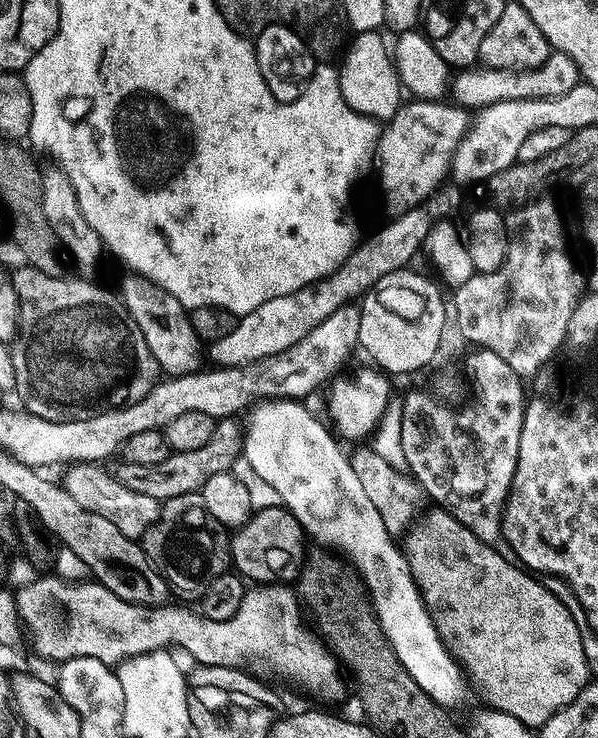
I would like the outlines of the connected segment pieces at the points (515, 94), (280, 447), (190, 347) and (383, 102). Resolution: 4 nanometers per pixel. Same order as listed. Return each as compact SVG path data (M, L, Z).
M553 51L546 58L546 62L542 62L542 66L537 68L486 68L483 66L473 66L457 71L450 80L450 96L459 107L465 110L479 110L497 104L503 100L537 100L538 98L554 98L566 94L570 90L574 90L574 86L581 83L582 77L580 71L574 66L574 62L566 54Z
M261 399L252 404L246 412L248 421L243 421L242 424L243 459L248 460L250 466L254 466L255 472L265 482L270 482L270 486L274 486L274 490L278 490L281 505L292 512L294 518L298 518L298 522L311 539L313 536L322 544L336 544L337 553L345 552L340 554L347 557L351 567L358 573L376 610L376 617L380 620L382 630L394 654L398 654L398 662L406 666L410 678L414 678L414 682L418 682L418 686L422 686L422 690L426 690L426 694L430 694L434 702L453 706L452 704L458 703L464 696L466 672L460 661L449 652L444 639L440 637L436 623L433 622L428 607L420 597L420 591L408 565L408 557L402 551L401 545L400 548L396 545L399 543L388 533L377 508L370 503L370 497L364 493L358 474L354 474L349 453L347 451L344 453L340 449L341 441L333 435L329 425L325 421L324 425L310 409L303 406L299 399Z
M127 275L120 280L118 295L134 318L138 330L142 330L142 338L146 338L146 346L150 346L150 354L154 354L161 373L169 378L197 371L201 367L202 341L191 325L189 309L184 308L174 294L162 290L162 286L150 282L145 276Z
M379 31L357 32L351 37L343 53L344 65L339 65L340 85L348 104L359 116L368 116L377 122L387 122L399 110L402 97L400 75L396 73L396 61L390 44L380 37Z

